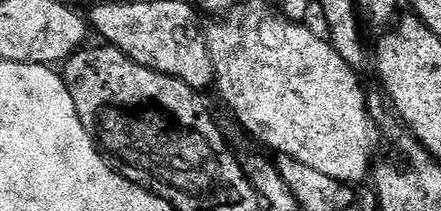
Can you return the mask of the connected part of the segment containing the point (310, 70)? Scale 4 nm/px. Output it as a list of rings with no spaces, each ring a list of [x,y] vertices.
[[[285,17],[277,18],[281,19],[261,19],[258,23],[253,24],[244,23],[241,19],[226,18],[224,21],[213,21],[210,27],[208,24],[205,31],[205,40],[207,41],[207,49],[211,53],[211,61],[213,62],[215,91],[221,94],[222,101],[233,110],[233,115],[241,122],[242,129],[247,134],[254,135],[263,146],[270,147],[273,151],[278,151],[276,153],[278,156],[299,161],[303,165],[308,165],[309,168],[315,169],[315,173],[323,173],[327,177],[331,177],[335,181],[346,185],[361,183],[364,179],[366,182],[371,175],[371,164],[369,165],[369,162],[373,159],[373,147],[377,147],[381,143],[381,131],[377,128],[376,121],[373,120],[376,118],[369,110],[367,91],[361,88],[361,83],[357,80],[358,72],[333,48],[328,38],[321,36],[320,39],[311,28],[304,27],[301,21],[290,21]]]

